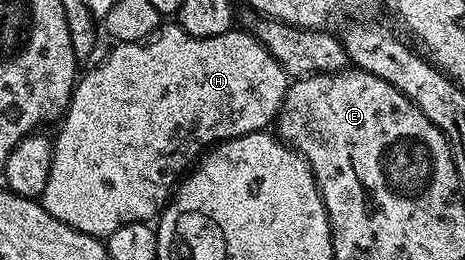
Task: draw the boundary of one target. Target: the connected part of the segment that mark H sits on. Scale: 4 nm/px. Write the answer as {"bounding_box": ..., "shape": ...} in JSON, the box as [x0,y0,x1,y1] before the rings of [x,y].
{"bounding_box":[42,22,290,238],"shape":[[[164,22],[148,37],[146,42],[117,43],[112,47],[116,48],[110,49],[105,54],[104,61],[97,68],[90,69],[85,76],[83,73],[73,87],[72,98],[68,101],[68,107],[58,124],[60,133],[55,133],[54,136],[52,161],[42,197],[44,209],[50,214],[54,214],[54,218],[58,218],[58,222],[66,222],[66,226],[97,238],[112,236],[114,230],[118,230],[123,224],[142,224],[155,221],[164,211],[178,181],[189,171],[190,165],[201,153],[219,141],[233,140],[251,132],[267,129],[275,121],[280,105],[284,103],[284,96],[288,93],[290,83],[289,76],[284,73],[282,66],[278,66],[278,62],[270,54],[270,50],[247,30],[233,30],[226,34],[218,34],[214,38],[194,38],[190,34],[186,34],[186,30],[182,30],[179,23]]]}

